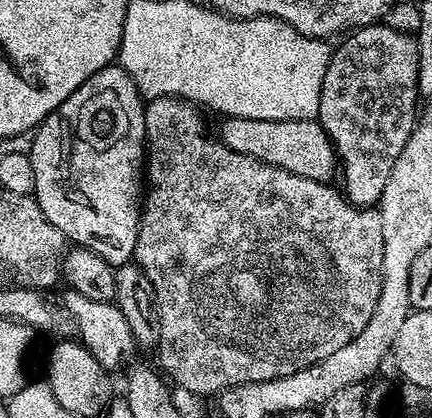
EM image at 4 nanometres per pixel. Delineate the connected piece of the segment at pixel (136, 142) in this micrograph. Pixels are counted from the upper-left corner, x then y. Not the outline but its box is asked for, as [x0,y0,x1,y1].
[28,66,148,266]

